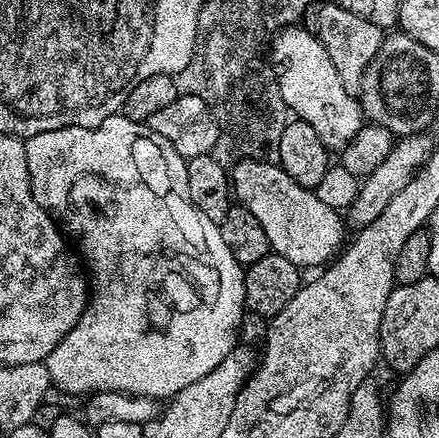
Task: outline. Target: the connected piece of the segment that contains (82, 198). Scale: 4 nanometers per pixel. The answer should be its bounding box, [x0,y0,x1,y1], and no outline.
[24,115,246,399]

